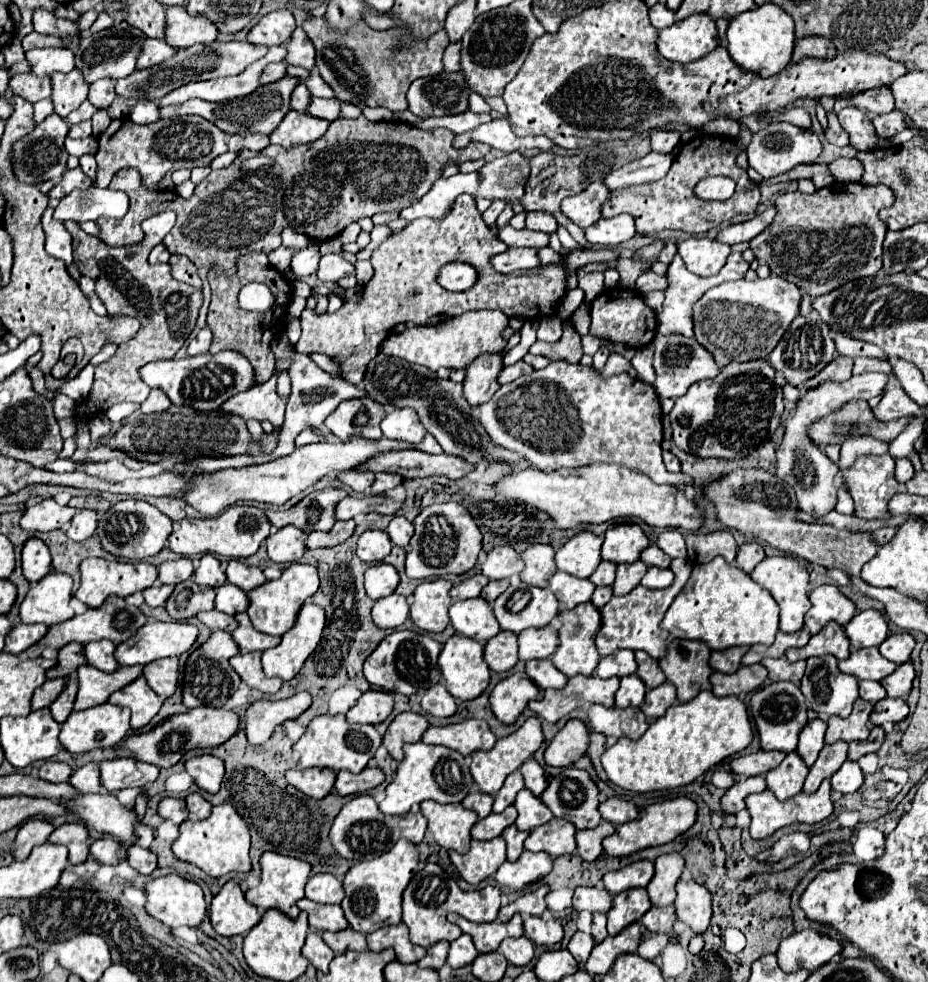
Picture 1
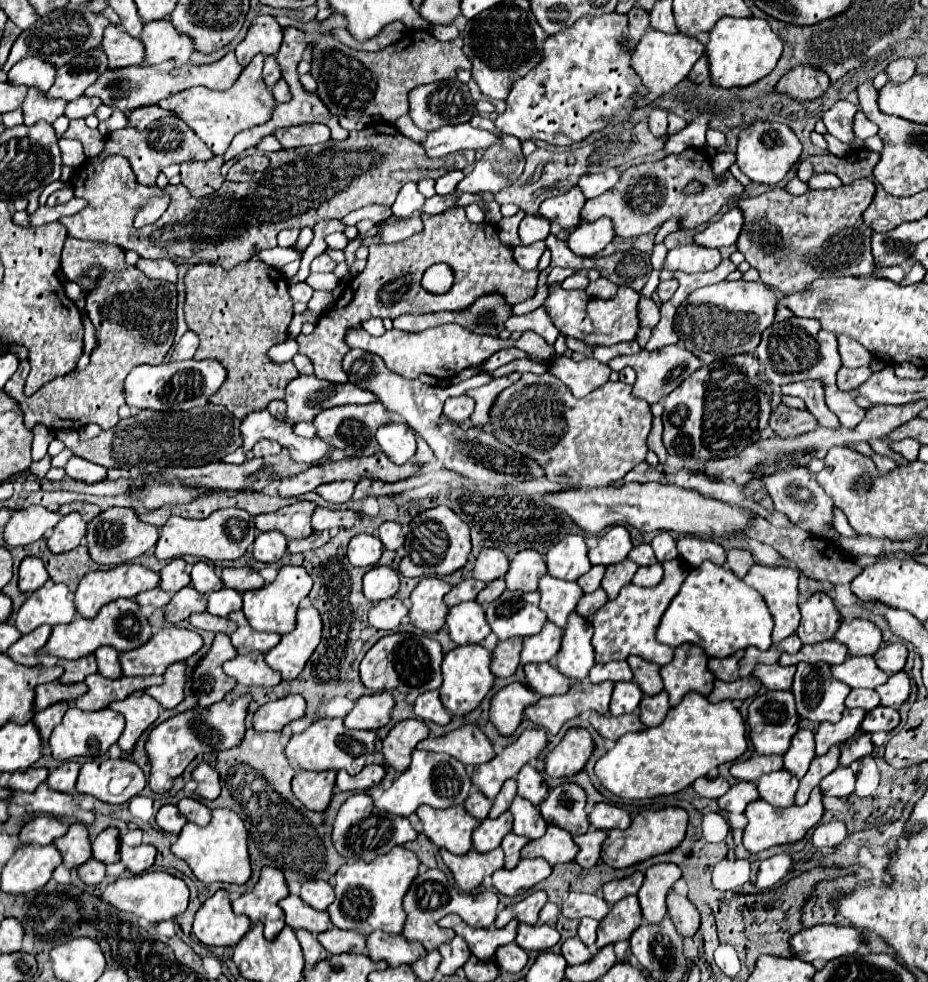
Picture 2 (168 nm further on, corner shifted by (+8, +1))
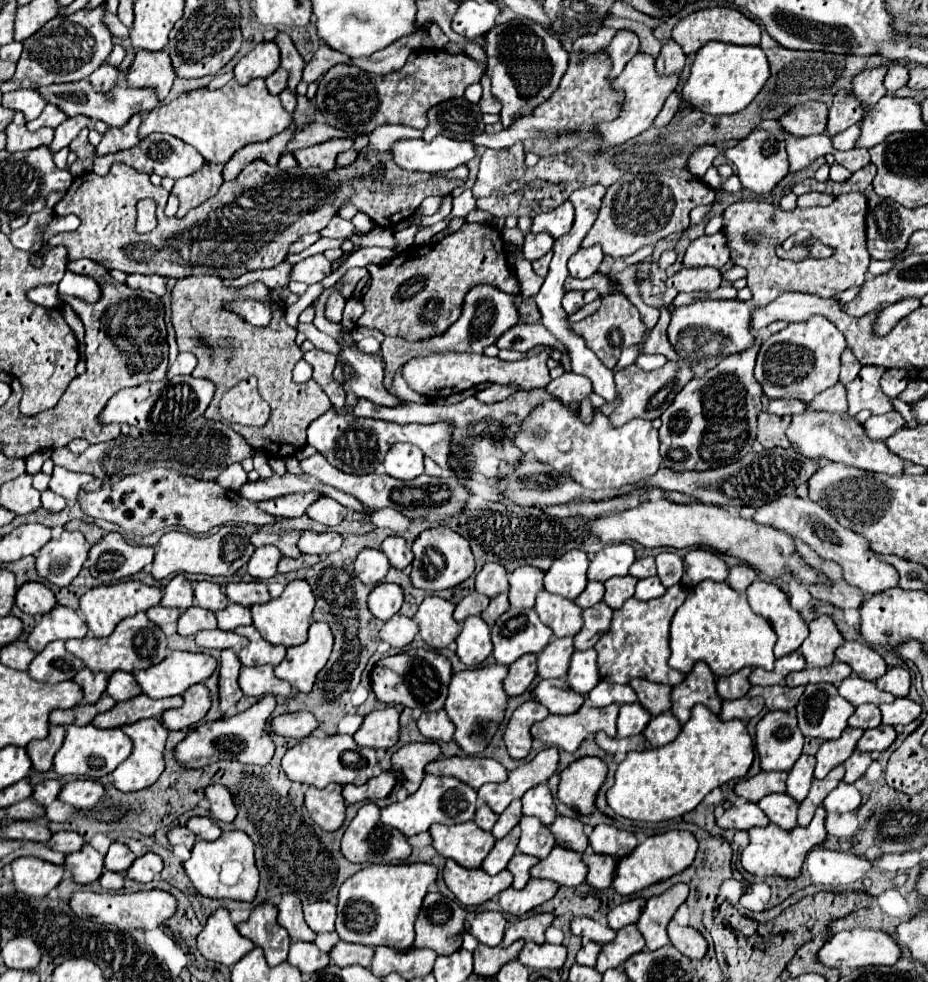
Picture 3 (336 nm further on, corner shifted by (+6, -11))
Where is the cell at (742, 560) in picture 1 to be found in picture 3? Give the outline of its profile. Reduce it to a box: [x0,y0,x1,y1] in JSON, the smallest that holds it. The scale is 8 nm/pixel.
[726,563,756,593]

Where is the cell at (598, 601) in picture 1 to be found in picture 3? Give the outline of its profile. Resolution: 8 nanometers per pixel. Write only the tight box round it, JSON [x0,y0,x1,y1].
[574,603,612,651]

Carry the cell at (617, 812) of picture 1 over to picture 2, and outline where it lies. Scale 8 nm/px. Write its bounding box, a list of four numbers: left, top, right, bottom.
[590,803,630,829]

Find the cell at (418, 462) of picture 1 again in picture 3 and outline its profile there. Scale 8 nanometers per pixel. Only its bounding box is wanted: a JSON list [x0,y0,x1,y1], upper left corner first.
[256,495,320,517]

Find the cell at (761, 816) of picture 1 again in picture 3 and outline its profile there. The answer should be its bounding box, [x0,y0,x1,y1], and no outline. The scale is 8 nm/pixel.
[742,807,826,879]

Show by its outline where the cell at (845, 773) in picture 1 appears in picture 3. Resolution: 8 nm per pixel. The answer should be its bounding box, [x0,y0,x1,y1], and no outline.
[824,783,860,813]

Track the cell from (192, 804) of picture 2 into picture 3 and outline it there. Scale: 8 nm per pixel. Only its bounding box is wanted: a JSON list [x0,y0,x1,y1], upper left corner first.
[186,817,222,841]

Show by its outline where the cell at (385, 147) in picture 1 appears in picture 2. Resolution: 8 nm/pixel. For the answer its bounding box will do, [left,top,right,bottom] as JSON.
[60,121,474,271]

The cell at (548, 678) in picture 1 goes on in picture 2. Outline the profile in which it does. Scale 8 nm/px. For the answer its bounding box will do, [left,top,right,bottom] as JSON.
[524,663,572,695]

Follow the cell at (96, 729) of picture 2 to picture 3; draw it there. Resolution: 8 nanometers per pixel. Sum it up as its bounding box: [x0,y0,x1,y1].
[54,727,132,779]

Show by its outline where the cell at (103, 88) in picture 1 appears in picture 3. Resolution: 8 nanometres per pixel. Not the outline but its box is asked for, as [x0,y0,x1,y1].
[48,115,92,153]

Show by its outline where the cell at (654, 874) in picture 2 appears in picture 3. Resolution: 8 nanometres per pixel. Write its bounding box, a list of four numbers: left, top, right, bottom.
[638,883,688,951]

